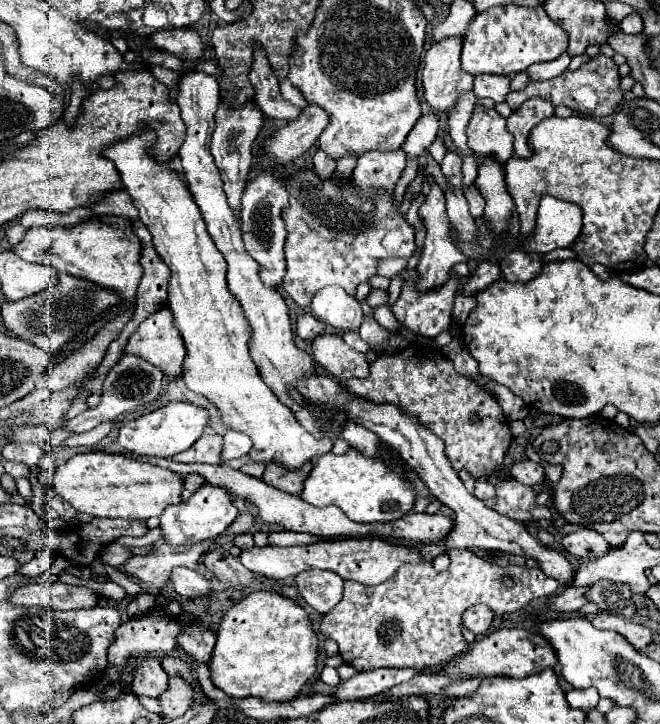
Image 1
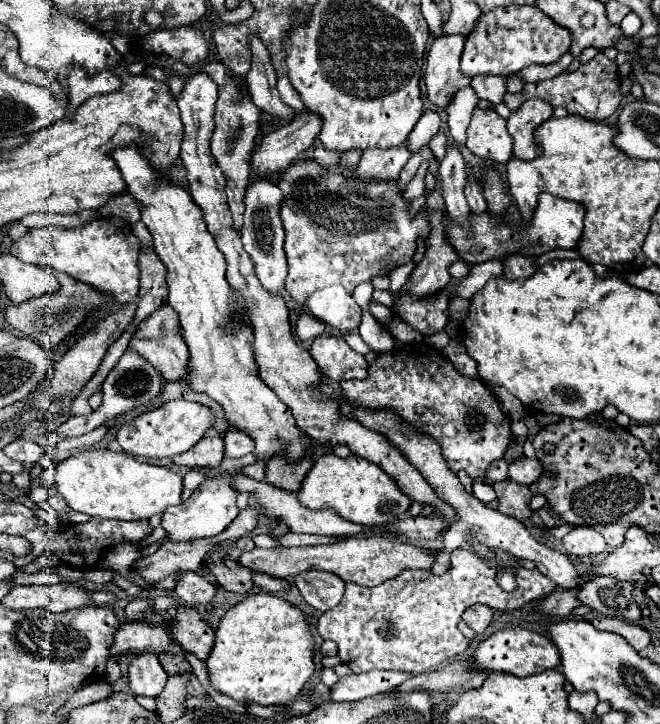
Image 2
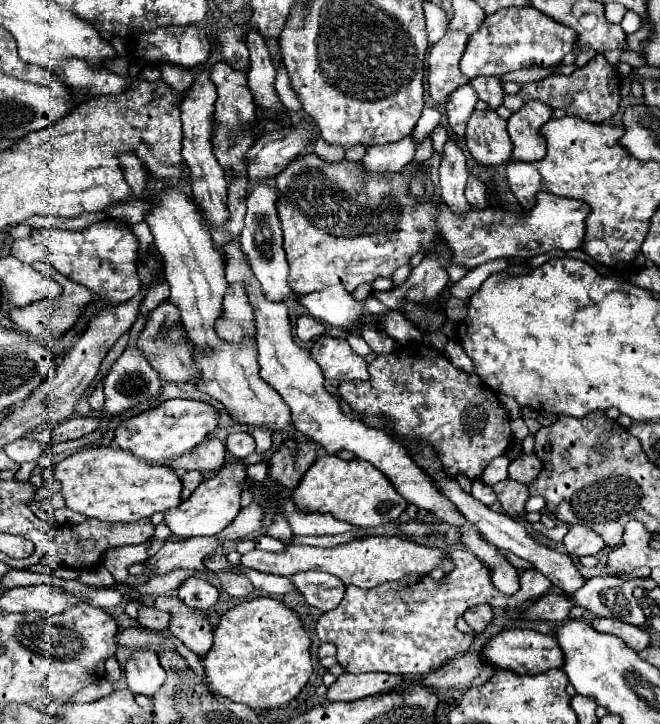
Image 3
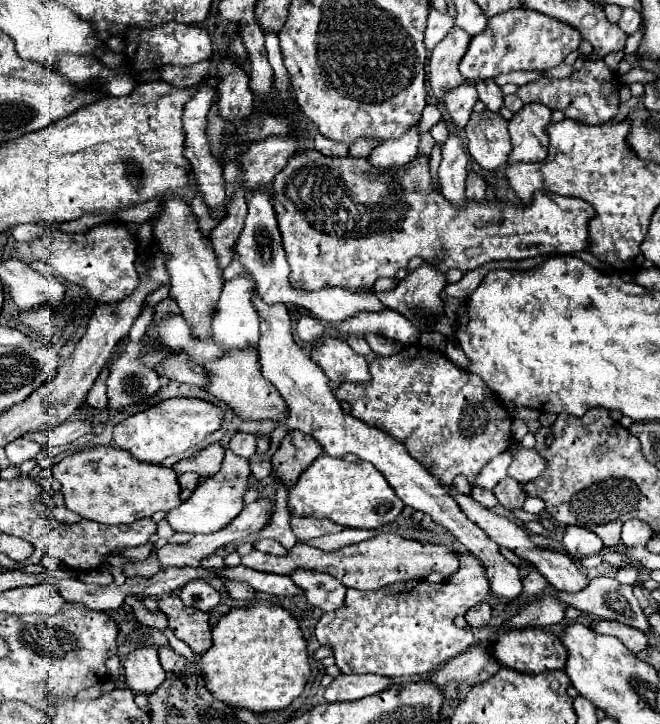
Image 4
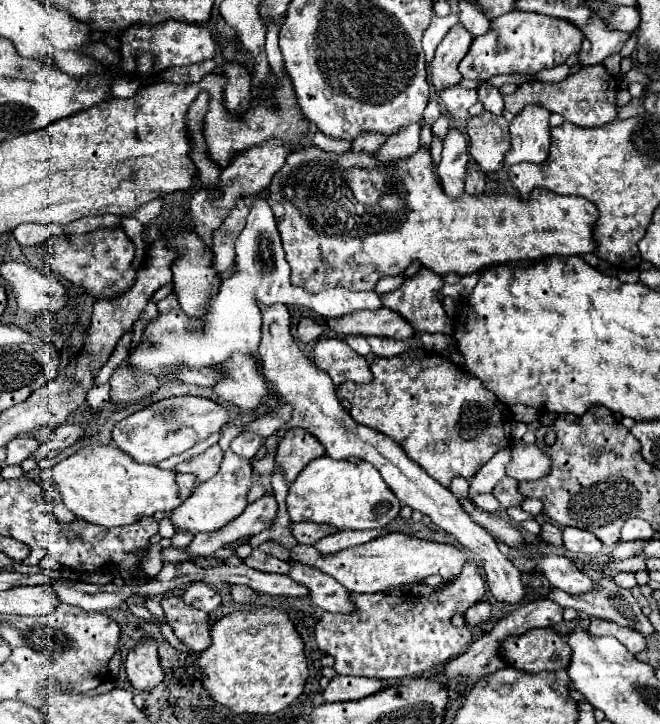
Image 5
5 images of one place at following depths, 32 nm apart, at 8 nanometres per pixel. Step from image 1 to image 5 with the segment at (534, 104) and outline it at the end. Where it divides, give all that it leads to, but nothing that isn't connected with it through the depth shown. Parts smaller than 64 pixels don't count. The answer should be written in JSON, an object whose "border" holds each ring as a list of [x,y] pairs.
{"border":[[[526,106],[512,122],[512,146],[504,154],[504,164],[514,166],[520,162],[544,164],[550,148],[550,112],[538,106]]]}

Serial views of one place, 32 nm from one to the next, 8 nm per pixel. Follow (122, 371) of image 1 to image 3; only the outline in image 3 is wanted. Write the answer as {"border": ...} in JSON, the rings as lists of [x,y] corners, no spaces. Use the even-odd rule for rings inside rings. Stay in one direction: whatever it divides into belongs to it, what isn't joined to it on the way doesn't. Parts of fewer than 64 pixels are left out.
{"border":[[[142,314],[136,324],[130,328],[130,340],[128,340],[128,346],[126,350],[122,352],[122,356],[112,364],[106,380],[104,380],[104,394],[106,394],[106,404],[104,404],[104,412],[106,414],[120,414],[128,408],[134,408],[134,406],[142,406],[146,404],[150,398],[154,398],[158,392],[160,392],[160,386],[162,386],[162,380],[158,376],[158,372],[148,364],[148,360],[144,358],[144,354],[140,352],[140,348],[136,346],[136,340],[142,332],[142,328],[146,326],[148,322],[148,316],[150,314]],[[86,416],[86,418],[70,418],[64,420],[62,424],[58,424],[52,430],[52,444],[60,444],[60,442],[68,442],[68,440],[78,440],[88,432],[94,432],[98,426],[98,418],[94,416]]]}

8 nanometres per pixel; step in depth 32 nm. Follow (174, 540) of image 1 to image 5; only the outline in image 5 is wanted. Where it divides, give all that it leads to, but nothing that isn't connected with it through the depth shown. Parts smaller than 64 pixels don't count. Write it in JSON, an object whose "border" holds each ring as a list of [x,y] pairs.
{"border":[[[230,450],[226,452],[220,472],[206,480],[204,484],[198,484],[194,494],[184,500],[174,512],[172,512],[172,524],[176,528],[184,528],[190,532],[212,532],[218,530],[222,526],[226,526],[228,522],[232,522],[234,518],[238,518],[244,508],[248,506],[248,492],[252,488],[252,466],[250,460],[238,458],[234,456]]]}

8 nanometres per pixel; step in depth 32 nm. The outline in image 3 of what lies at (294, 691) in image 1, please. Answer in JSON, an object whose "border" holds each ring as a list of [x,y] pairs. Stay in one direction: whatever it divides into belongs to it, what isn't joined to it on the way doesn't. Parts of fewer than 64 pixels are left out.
{"border":[[[252,598],[228,610],[216,630],[214,646],[202,658],[212,694],[258,708],[288,706],[312,676],[310,636],[294,610],[272,598]]]}

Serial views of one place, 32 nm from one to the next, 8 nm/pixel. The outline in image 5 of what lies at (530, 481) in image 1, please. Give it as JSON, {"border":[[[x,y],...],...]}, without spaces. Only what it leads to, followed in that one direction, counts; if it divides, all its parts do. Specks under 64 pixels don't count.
{"border":[[[522,440],[512,446],[512,460],[506,466],[506,476],[524,482],[524,480],[540,480],[552,468],[550,456],[540,450],[536,444],[526,444]]]}

